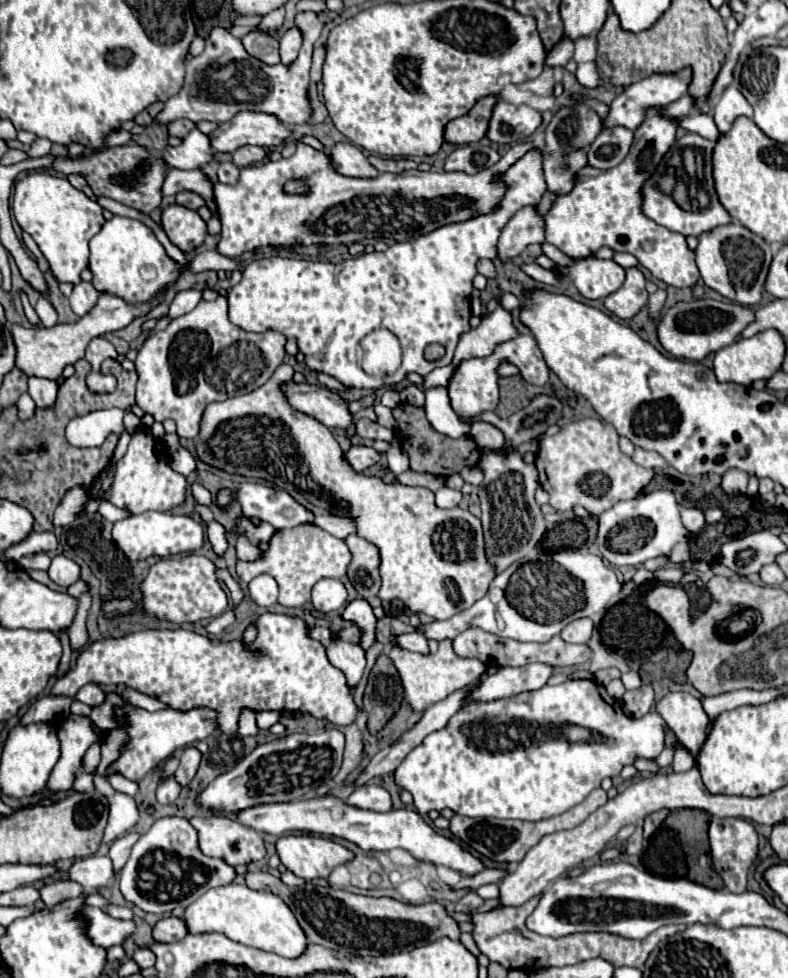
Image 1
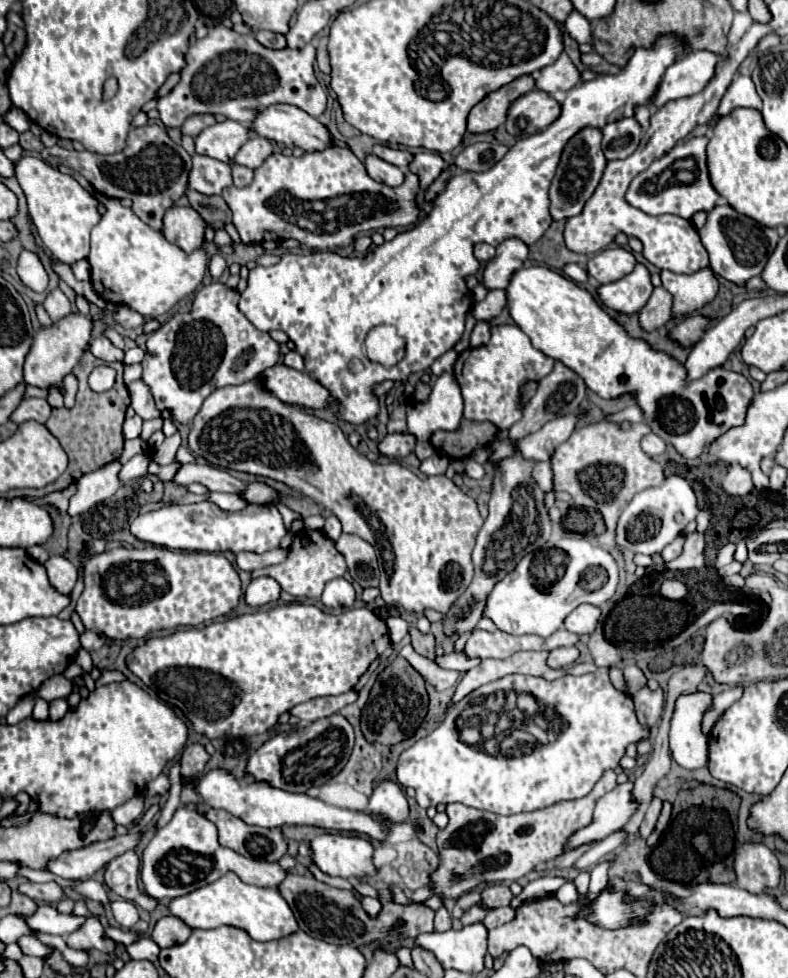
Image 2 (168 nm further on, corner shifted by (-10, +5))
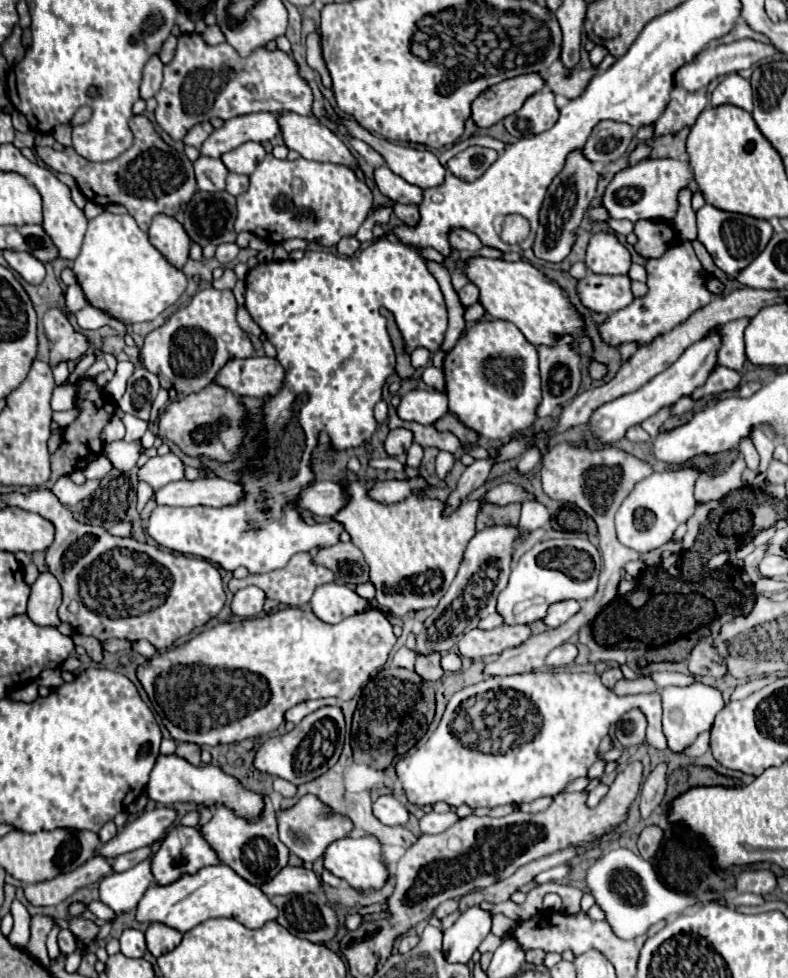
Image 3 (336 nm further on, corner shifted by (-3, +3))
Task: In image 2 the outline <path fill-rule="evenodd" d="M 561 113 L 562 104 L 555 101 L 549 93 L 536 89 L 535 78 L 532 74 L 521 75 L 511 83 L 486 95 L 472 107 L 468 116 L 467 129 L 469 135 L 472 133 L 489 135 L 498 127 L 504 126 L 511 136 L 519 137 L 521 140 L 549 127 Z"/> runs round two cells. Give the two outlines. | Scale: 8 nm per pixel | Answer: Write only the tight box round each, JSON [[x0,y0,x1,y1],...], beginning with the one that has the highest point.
[[467,74,536,135],[504,89,562,140]]

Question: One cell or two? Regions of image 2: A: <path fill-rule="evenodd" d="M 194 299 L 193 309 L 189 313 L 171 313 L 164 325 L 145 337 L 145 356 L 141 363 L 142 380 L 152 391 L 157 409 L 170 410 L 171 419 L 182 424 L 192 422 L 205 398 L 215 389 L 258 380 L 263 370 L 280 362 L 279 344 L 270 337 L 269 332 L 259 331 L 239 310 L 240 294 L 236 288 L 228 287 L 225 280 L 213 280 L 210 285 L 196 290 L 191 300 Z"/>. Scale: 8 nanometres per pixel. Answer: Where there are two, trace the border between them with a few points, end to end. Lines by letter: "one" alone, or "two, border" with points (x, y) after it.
A: one

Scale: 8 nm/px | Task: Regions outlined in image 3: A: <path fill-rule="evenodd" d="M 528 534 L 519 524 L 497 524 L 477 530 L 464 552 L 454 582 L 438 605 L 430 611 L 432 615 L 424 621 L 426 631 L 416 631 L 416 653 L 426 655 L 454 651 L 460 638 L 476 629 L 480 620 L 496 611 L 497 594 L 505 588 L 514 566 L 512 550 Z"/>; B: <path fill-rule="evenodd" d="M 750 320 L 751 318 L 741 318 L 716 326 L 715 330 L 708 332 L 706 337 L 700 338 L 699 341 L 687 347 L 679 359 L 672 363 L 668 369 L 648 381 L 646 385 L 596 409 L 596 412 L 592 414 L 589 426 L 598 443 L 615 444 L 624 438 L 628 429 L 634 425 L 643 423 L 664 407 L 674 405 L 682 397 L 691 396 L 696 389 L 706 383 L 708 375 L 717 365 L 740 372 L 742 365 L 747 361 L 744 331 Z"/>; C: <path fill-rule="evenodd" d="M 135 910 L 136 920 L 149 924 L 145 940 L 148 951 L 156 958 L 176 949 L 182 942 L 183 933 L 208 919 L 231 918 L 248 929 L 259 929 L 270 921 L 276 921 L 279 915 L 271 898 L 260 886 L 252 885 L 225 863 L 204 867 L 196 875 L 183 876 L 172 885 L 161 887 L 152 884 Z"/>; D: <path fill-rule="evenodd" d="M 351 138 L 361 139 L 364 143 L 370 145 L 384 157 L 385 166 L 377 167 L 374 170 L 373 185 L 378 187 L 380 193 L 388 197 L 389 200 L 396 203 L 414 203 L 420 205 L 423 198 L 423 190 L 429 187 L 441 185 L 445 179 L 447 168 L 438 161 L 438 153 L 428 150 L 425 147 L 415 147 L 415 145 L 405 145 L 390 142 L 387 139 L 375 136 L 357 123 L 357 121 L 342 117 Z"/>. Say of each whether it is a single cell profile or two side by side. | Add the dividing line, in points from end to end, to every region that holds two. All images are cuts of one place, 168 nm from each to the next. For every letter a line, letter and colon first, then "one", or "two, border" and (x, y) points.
A: one
B: two, border (715, 330), (721, 337), (721, 344), (716, 355), (717, 364)
C: two, border (149, 924), (154, 921), (163, 922), (176, 928), (182, 934)
D: two, border (385, 166), (401, 176), (409, 184), (415, 184), (423, 189)

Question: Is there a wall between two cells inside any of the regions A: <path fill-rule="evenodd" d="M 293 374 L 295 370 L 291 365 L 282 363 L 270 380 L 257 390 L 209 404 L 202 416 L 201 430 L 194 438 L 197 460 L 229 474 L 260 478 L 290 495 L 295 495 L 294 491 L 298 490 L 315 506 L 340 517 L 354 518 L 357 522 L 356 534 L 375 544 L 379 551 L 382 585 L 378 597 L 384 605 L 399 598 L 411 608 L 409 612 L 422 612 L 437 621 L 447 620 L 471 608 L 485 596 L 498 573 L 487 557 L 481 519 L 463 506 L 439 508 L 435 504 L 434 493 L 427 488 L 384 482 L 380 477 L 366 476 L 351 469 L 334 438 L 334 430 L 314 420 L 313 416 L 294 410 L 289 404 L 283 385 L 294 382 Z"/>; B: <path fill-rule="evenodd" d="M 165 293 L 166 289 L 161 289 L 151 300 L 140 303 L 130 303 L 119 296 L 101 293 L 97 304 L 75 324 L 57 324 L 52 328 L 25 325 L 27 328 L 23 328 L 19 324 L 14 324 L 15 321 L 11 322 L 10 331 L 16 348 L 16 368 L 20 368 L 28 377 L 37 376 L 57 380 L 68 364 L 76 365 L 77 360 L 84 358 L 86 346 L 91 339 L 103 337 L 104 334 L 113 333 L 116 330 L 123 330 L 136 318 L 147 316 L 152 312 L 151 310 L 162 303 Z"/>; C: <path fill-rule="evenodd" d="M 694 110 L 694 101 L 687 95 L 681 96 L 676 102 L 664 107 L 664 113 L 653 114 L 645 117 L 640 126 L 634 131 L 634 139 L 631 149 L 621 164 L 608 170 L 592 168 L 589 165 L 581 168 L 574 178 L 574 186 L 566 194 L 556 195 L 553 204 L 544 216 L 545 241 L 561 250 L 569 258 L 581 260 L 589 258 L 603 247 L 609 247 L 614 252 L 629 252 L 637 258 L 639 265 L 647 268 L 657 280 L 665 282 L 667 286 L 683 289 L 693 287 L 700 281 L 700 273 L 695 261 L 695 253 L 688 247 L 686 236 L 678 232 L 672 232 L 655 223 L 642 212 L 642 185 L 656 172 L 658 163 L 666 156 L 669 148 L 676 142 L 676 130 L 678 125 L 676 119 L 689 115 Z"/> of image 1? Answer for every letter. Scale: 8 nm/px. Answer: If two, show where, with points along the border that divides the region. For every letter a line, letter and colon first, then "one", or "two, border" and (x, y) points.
A: one
B: one
C: one

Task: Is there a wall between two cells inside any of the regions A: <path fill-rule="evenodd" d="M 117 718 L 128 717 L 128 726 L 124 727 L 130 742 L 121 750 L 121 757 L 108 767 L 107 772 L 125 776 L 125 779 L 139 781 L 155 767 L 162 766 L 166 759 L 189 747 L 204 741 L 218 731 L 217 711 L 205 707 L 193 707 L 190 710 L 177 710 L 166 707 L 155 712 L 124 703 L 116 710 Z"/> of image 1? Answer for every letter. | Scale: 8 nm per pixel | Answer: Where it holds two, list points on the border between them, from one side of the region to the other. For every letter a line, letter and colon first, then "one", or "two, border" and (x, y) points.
A: one

